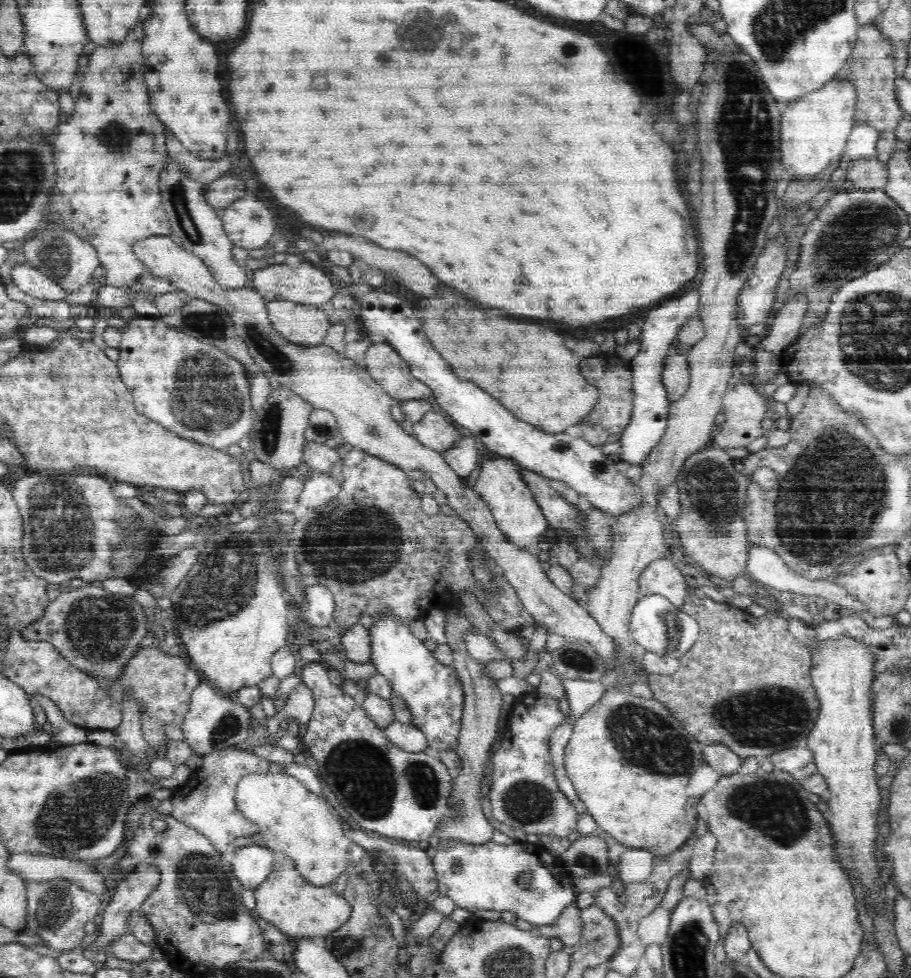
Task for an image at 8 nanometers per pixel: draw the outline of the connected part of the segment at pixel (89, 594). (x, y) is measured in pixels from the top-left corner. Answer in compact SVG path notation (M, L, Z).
M99 583L84 584L79 589L63 587L56 600L44 609L46 609L46 614L42 614L42 618L26 626L21 635L29 641L49 642L66 661L74 665L74 668L80 668L80 671L105 683L116 681L124 673L126 664L137 653L138 644L146 636L150 626L142 606L134 598L111 594Z

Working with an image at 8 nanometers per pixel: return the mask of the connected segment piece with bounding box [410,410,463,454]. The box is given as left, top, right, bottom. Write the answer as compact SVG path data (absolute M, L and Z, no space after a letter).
M438 410L426 412L418 421L410 425L413 437L424 446L442 454L463 436L454 423L448 422Z

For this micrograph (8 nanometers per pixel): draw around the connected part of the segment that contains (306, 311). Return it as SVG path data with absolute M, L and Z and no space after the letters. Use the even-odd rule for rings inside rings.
M289 299L267 301L267 313L273 327L290 342L302 346L323 344L330 328L324 307L290 302Z

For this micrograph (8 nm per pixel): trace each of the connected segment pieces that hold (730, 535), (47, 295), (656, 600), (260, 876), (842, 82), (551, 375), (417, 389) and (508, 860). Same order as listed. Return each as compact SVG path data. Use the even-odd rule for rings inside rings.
M708 448L702 454L690 455L679 471L676 485L679 489L680 516L676 520L676 533L679 536L682 548L688 558L694 558L697 566L703 573L708 574L724 586L732 586L734 578L746 574L746 560L749 544L747 539L747 525L744 521L744 506L748 486L751 478L734 470L732 460L720 448Z
M26 262L18 266L11 264L8 276L16 288L34 298L60 301L65 299L68 294L61 286L58 286L54 279L42 274L40 269L34 268Z
M652 594L640 596L634 606L629 622L632 638L634 638L645 652L655 652L660 656L680 658L695 642L698 642L699 624L680 608L674 607L664 596Z
M254 842L235 851L235 859L231 867L243 888L254 891L272 872L274 860L276 860L276 852L268 850L265 843Z
M832 78L820 88L790 102L781 119L781 163L793 180L812 180L843 154L849 141L857 105L856 85L849 79Z
M450 290L438 298L421 295L419 315L433 347L454 368L454 374L474 378L486 394L498 399L516 418L558 434L582 422L598 402L598 389L578 374L578 362L572 360L562 334L552 334L554 330L544 326L510 322L510 318L486 314L474 302L466 302L462 294L452 294Z
M388 342L371 345L364 362L368 374L398 402L427 400L433 395L433 390L411 373L408 363Z
M440 841L433 857L433 867L438 875L440 894L449 896L460 908L469 911L497 910L498 912L515 912L524 926L542 926L554 924L554 920L566 910L568 904L577 900L574 896L573 875L562 865L560 859L545 851L540 845L527 842L514 842L511 845L501 845L493 841L482 844L466 844L460 841ZM452 864L459 864L461 871L453 871ZM527 870L533 872L533 882L529 889L520 889L517 885L518 877Z

